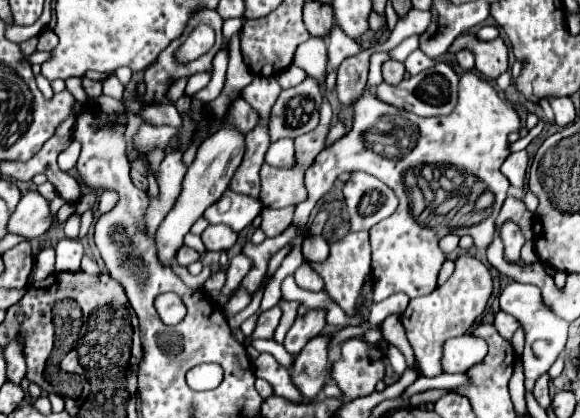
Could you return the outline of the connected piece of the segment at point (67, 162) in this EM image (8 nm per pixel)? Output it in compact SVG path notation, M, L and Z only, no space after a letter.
M72 141L68 145L68 149L64 149L60 155L58 155L58 165L62 171L70 173L74 167L76 167L76 161L78 161L78 155L80 155L80 143L78 141Z

